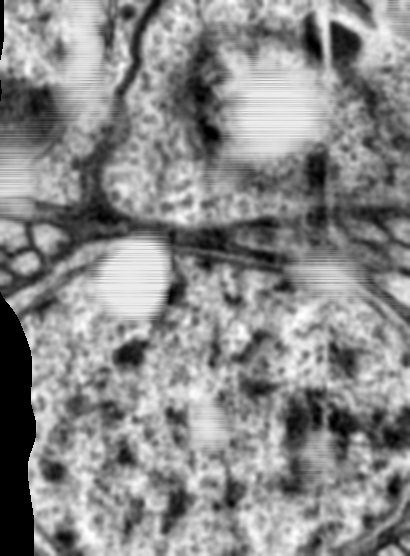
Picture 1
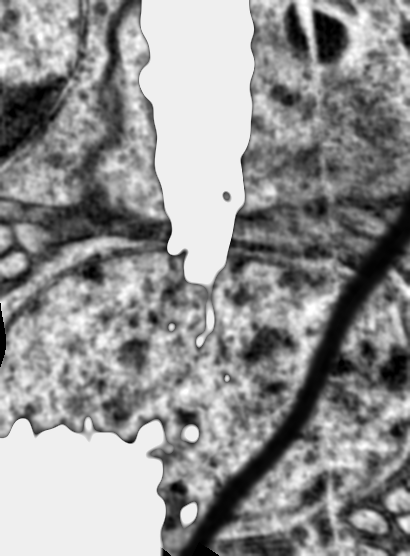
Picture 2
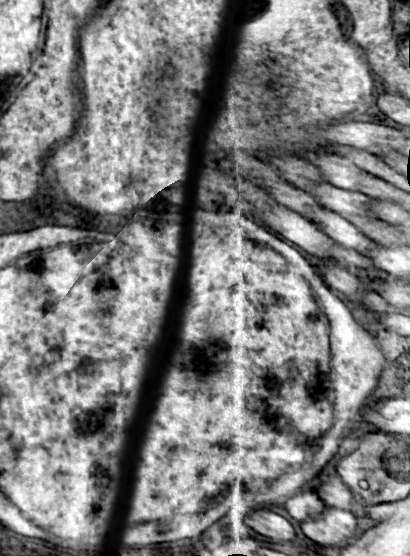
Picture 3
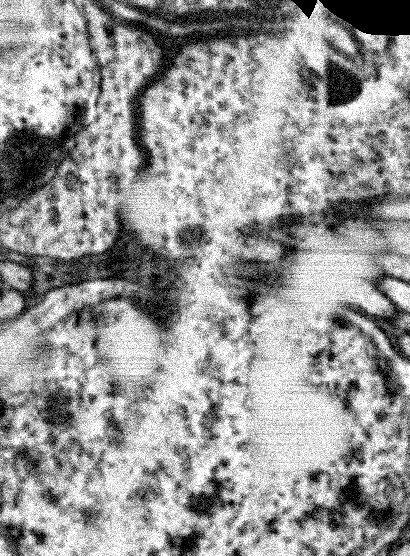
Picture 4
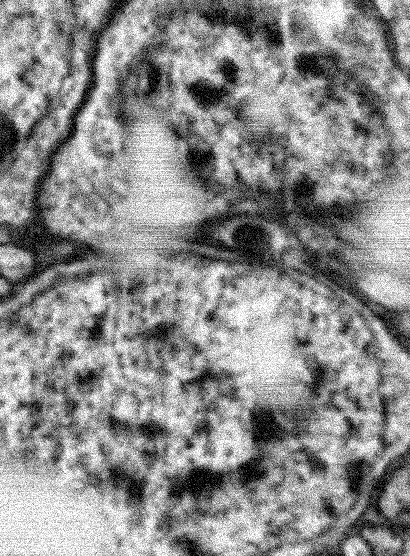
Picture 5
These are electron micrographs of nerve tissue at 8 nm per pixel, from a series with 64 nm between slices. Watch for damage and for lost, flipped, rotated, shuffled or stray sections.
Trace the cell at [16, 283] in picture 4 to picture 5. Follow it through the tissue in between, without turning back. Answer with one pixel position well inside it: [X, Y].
[14, 264]

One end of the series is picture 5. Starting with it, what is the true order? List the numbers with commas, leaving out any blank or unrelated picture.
5, 1, 2, 3, 4

